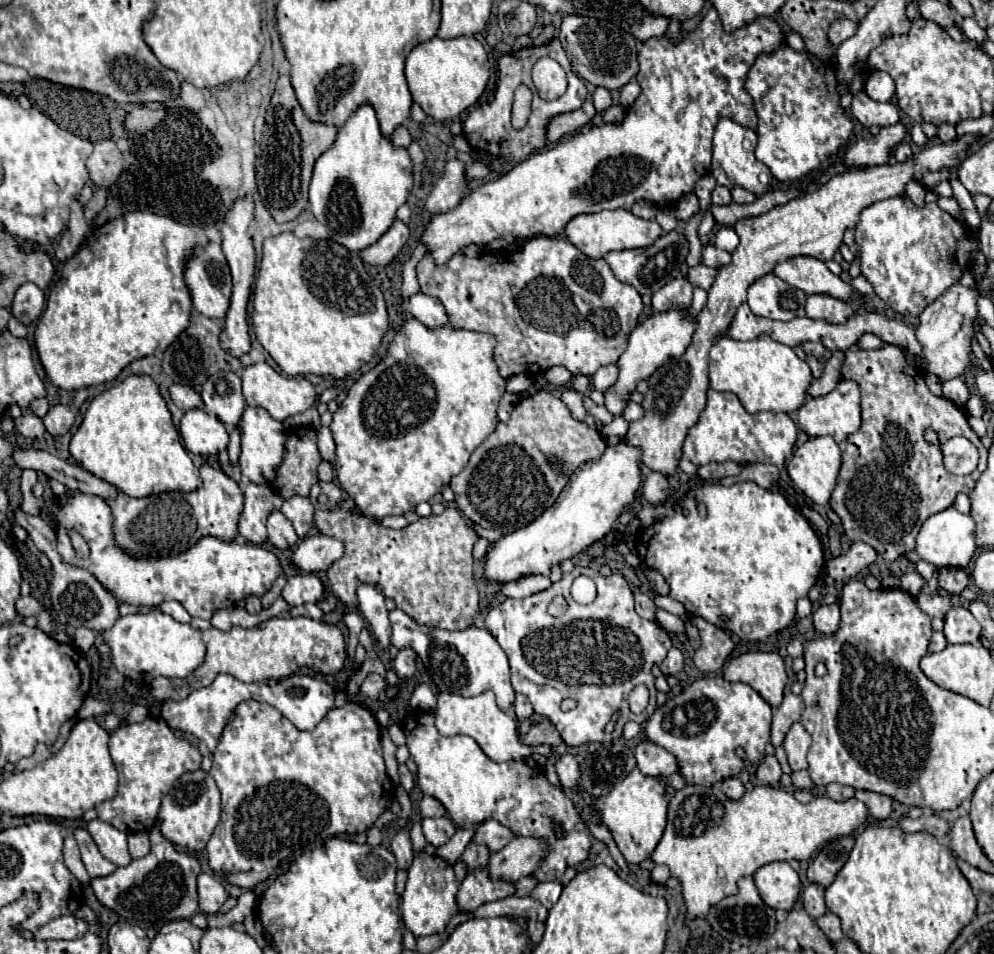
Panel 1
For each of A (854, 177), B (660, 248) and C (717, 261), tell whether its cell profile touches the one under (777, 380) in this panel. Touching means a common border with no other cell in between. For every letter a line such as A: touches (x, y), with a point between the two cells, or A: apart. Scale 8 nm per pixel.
A: touches (708, 358)
B: apart
C: apart

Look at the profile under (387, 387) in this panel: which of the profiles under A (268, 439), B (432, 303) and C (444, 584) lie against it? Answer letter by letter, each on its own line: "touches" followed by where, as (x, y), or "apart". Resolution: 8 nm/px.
A: apart
B: touches (426, 325)
C: touches (352, 500)

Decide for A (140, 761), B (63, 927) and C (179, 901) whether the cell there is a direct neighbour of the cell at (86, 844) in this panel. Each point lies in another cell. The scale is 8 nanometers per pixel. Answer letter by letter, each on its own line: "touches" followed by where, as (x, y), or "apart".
A: apart
B: apart
C: touches (105, 875)

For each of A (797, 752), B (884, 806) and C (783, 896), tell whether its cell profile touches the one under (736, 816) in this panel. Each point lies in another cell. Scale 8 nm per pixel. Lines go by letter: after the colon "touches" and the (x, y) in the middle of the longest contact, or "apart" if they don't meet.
A: apart
B: touches (864, 804)
C: touches (769, 863)

